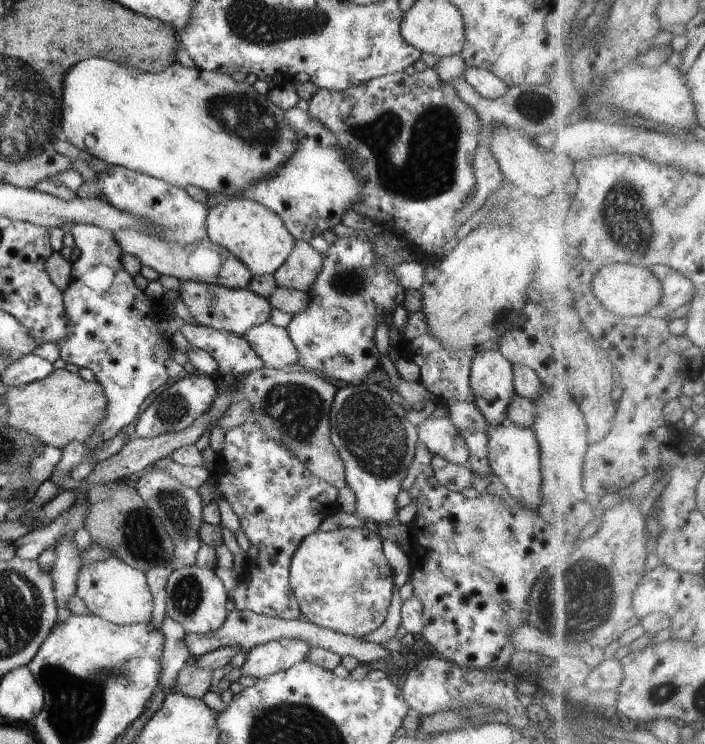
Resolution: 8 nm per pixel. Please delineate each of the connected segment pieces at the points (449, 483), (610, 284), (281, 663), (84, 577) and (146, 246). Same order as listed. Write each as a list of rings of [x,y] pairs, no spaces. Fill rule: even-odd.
[[[433,454],[432,469],[438,483],[451,492],[461,493],[466,488],[473,487],[475,474],[467,464],[458,465]]]
[[[616,263],[603,267],[594,280],[596,296],[603,306],[622,317],[645,317],[652,308],[662,305],[663,283],[650,268],[631,263]]]
[[[281,638],[255,646],[245,652],[246,659],[241,666],[242,674],[262,678],[288,670],[297,662],[306,661],[312,647],[310,642],[296,640],[296,638]]]
[[[116,555],[102,562],[81,566],[76,578],[76,592],[93,615],[116,626],[149,623],[154,614],[154,598],[148,588],[145,573],[127,565]]]
[[[118,230],[112,232],[118,246],[122,248],[124,254],[134,255],[142,264],[153,268],[158,276],[166,275],[177,278],[178,280],[194,280],[196,282],[208,282],[216,284],[230,290],[246,289],[248,283],[252,280],[253,274],[240,262],[231,252],[228,252],[222,246],[210,242],[208,237],[200,242],[192,242],[188,246],[182,244],[172,244],[160,238],[154,238],[152,235],[140,234],[136,230]]]

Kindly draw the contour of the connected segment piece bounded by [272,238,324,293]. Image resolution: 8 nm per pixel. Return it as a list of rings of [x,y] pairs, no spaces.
[[[294,238],[292,252],[286,262],[272,276],[277,286],[298,289],[308,293],[324,264],[323,256],[309,241]]]

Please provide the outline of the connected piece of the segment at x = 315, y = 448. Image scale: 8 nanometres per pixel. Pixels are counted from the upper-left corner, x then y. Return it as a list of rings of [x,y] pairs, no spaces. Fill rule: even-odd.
[[[262,366],[235,378],[238,390],[235,401],[250,402],[252,422],[256,422],[266,436],[279,442],[294,458],[298,458],[316,478],[336,489],[343,488],[345,465],[330,441],[330,410],[338,388],[324,378],[310,372],[284,372]]]

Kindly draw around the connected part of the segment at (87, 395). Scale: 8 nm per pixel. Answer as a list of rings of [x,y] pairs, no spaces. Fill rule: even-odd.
[[[54,369],[48,378],[26,386],[9,387],[3,394],[8,406],[5,422],[16,430],[34,434],[46,447],[63,449],[74,440],[81,443],[92,430],[104,422],[108,414],[108,398],[104,386],[98,381],[86,381],[78,373],[67,369]]]

